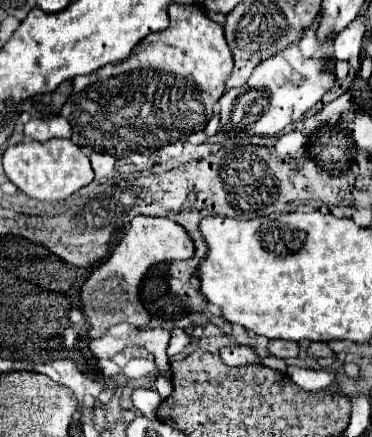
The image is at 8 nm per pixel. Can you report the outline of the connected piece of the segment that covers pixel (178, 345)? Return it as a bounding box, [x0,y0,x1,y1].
[167,329,193,355]

